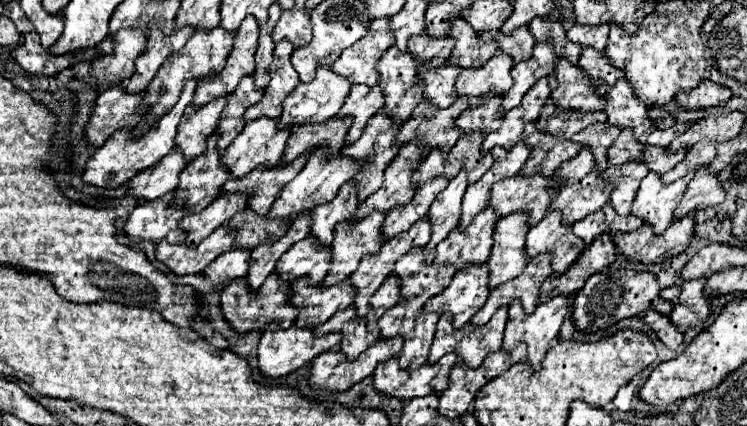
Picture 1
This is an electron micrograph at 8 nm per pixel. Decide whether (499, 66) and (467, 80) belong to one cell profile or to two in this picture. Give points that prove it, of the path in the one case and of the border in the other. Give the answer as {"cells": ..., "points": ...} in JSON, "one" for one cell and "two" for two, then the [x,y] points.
{"cells":"one","points":[[487,82]]}

